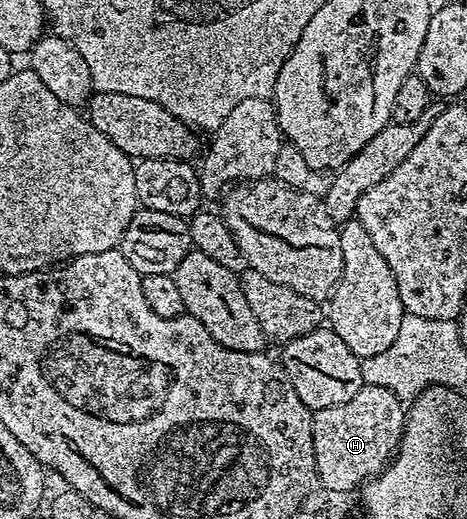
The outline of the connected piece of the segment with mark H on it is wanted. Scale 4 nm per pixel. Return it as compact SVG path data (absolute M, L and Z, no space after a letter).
M362 385L351 400L343 404L335 404L331 408L316 411L313 416L313 447L315 448L315 464L319 472L319 480L323 480L326 491L330 495L345 494L348 490L356 491L370 478L381 473L394 457L397 444L401 440L401 429L405 426L406 407L402 399L397 398L387 388Z

